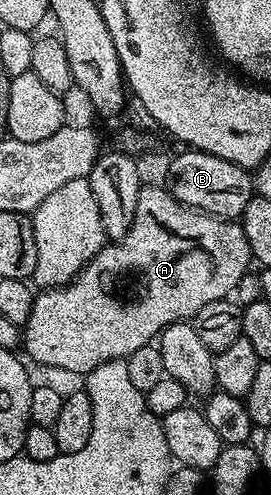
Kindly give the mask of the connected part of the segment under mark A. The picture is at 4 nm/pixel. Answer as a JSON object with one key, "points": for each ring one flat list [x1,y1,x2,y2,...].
{"points":[[143,184,139,191,139,199,136,200,135,219,132,220,132,225,128,227,126,237,103,245,99,253,68,284,43,288,35,296,34,306,24,326,24,349,26,345,27,355,38,365,47,365,50,369,63,369,66,373,88,374,96,367,100,367,105,361,125,359,132,355,132,351,140,351,140,347,151,344,158,334,173,321,193,319,200,311,200,307,204,307,213,301,229,298,233,294,230,292,239,288,240,275,248,272,251,268,249,265,252,265,252,258,248,239,237,220,213,217,211,213,201,213,198,209,193,209,192,206,176,200,170,194,169,188,162,186,161,189,158,185]]}

